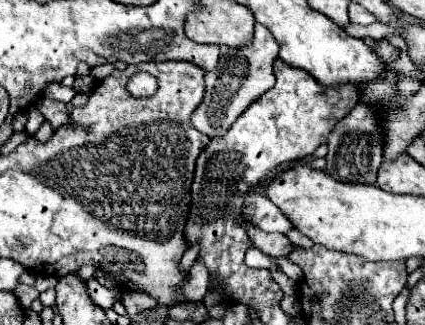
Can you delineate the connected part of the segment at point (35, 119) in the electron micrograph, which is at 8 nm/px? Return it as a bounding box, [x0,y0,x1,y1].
[25,107,45,135]

